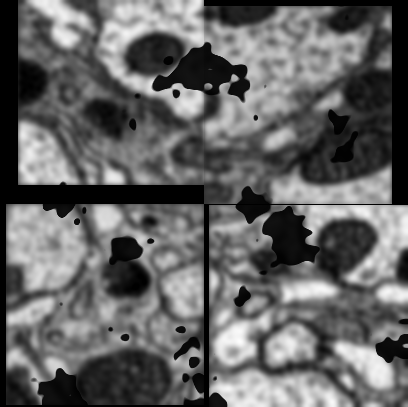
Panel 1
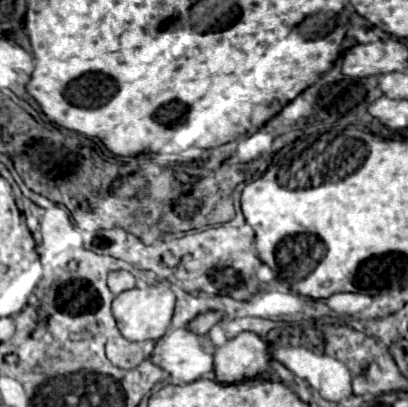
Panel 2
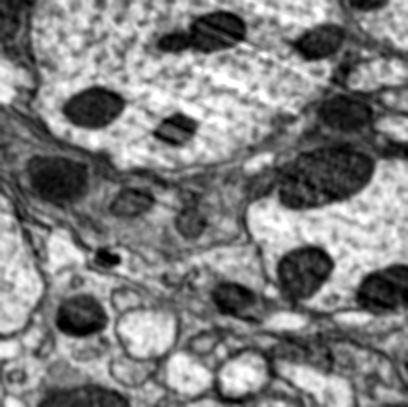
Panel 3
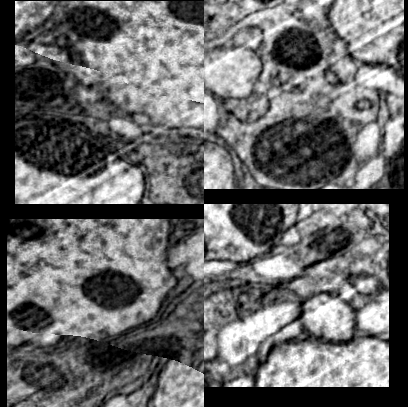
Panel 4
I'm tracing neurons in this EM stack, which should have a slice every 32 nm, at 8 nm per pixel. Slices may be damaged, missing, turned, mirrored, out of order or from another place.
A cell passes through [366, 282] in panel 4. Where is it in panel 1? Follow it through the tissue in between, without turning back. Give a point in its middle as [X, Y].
[257, 303]

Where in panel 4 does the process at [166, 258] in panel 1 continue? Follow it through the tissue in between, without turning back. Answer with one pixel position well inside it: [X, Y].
[249, 38]

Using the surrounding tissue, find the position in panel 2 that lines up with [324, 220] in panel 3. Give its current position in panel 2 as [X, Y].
[320, 203]

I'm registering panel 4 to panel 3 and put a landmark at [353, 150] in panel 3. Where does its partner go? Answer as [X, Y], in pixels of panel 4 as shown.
[31, 123]

